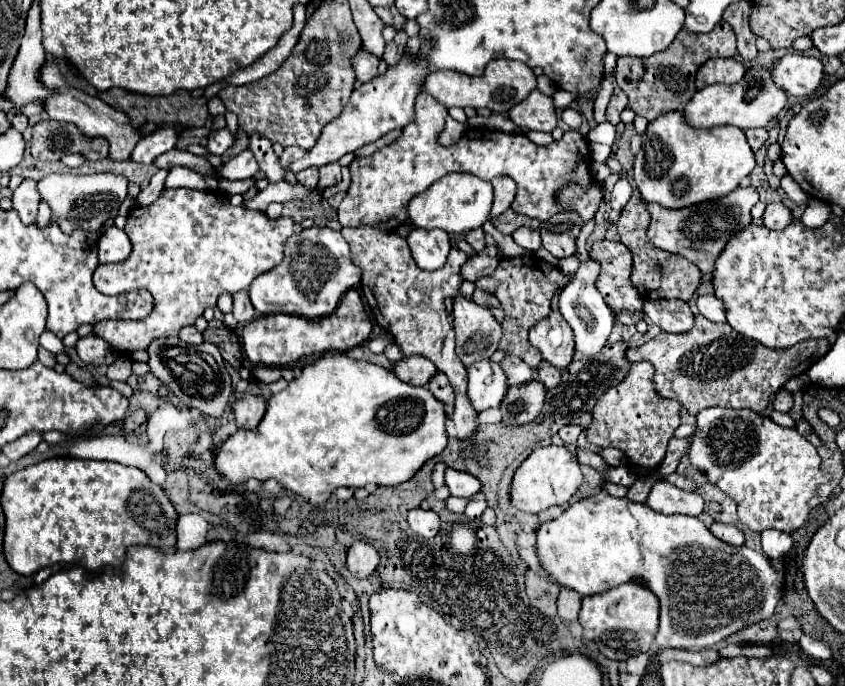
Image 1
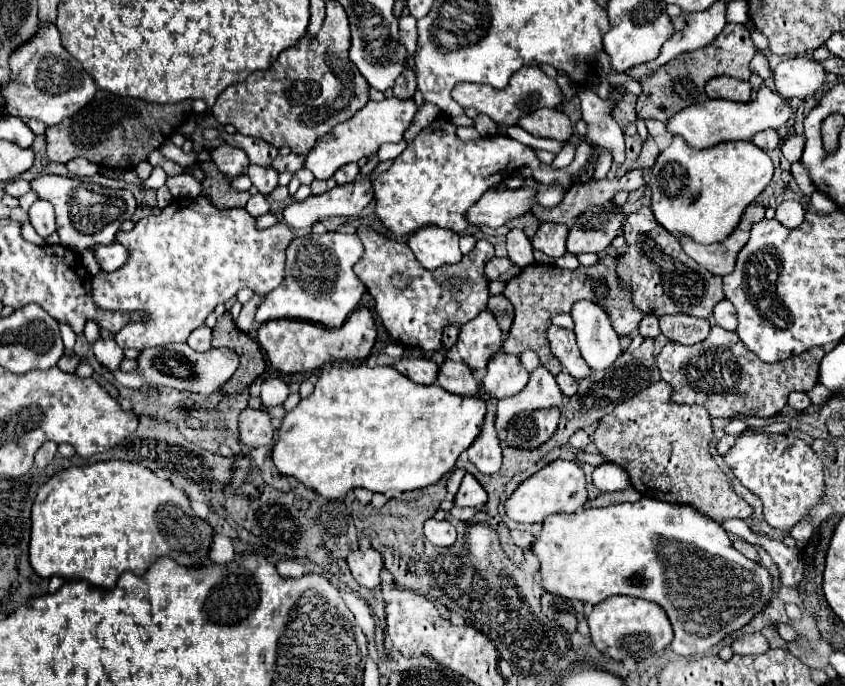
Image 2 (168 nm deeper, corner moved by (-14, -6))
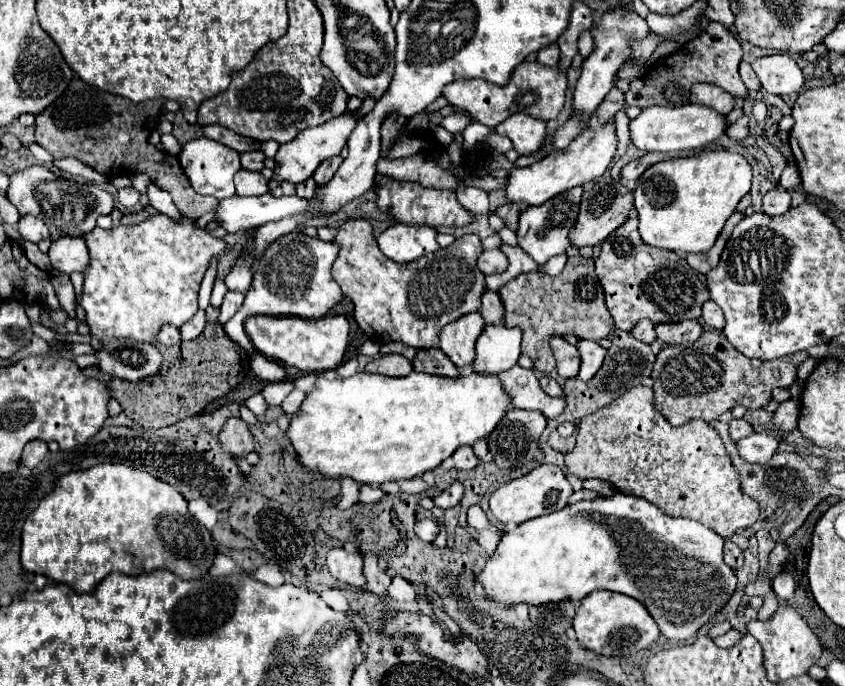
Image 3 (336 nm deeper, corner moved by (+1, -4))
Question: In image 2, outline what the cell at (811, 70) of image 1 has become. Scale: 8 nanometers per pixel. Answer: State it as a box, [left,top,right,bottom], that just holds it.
[775,57,825,99]

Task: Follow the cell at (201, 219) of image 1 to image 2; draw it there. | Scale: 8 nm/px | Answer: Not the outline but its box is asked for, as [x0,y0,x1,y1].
[93,195,295,349]

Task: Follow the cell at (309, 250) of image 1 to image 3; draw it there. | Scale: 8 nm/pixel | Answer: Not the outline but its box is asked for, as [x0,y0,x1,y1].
[224,231,342,347]

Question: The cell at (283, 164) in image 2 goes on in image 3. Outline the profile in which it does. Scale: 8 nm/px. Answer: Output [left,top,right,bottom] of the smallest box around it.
[240,151,264,171]

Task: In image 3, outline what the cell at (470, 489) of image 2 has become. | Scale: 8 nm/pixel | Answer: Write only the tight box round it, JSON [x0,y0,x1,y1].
[434,483,464,509]

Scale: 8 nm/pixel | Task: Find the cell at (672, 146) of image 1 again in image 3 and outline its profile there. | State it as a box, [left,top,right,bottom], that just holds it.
[634,149,750,255]

